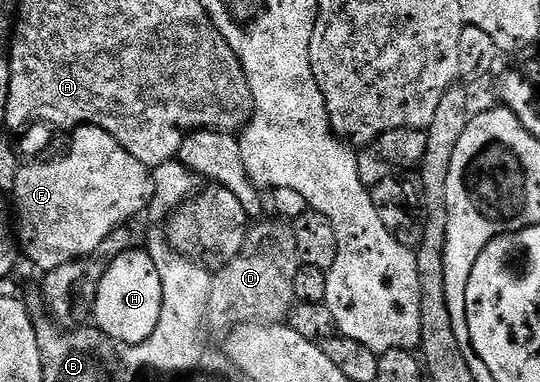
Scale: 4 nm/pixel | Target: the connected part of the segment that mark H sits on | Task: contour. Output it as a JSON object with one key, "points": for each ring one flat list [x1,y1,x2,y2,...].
{"points":[[138,250,126,251,116,257,116,261,112,261,108,273,104,273,104,281,100,281,96,301,92,304,93,322,107,337,119,344,143,343,145,339,152,337,156,321,160,321,160,273,156,273,156,265,149,250]]}

